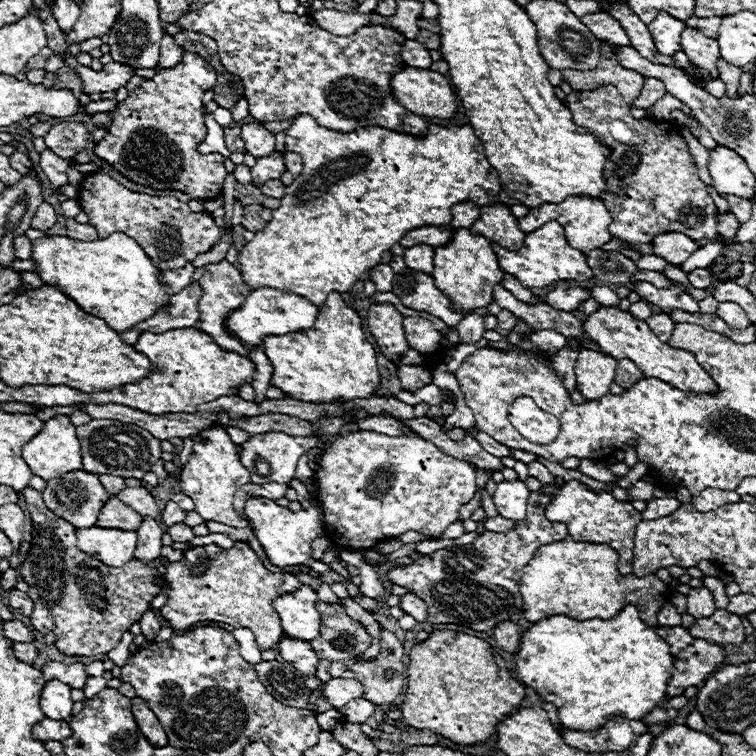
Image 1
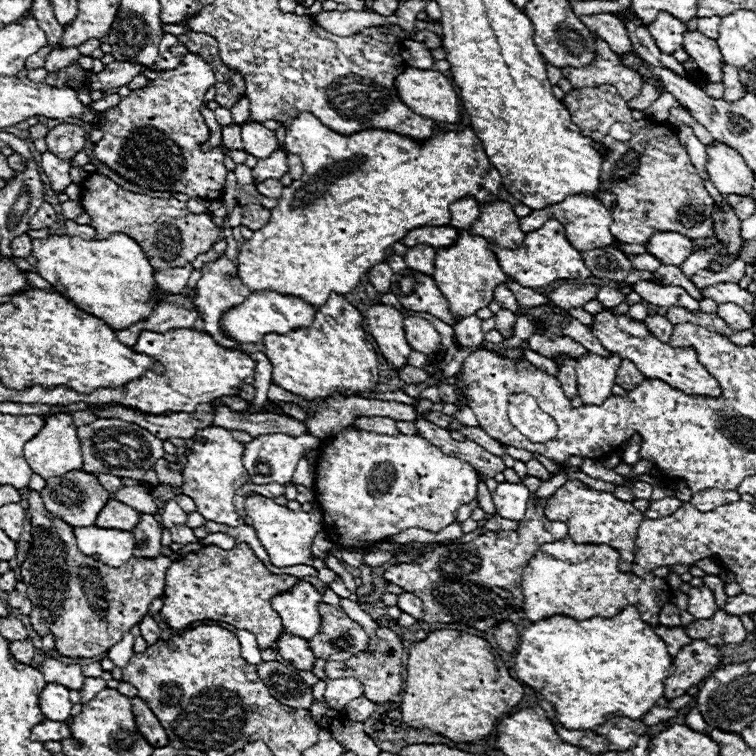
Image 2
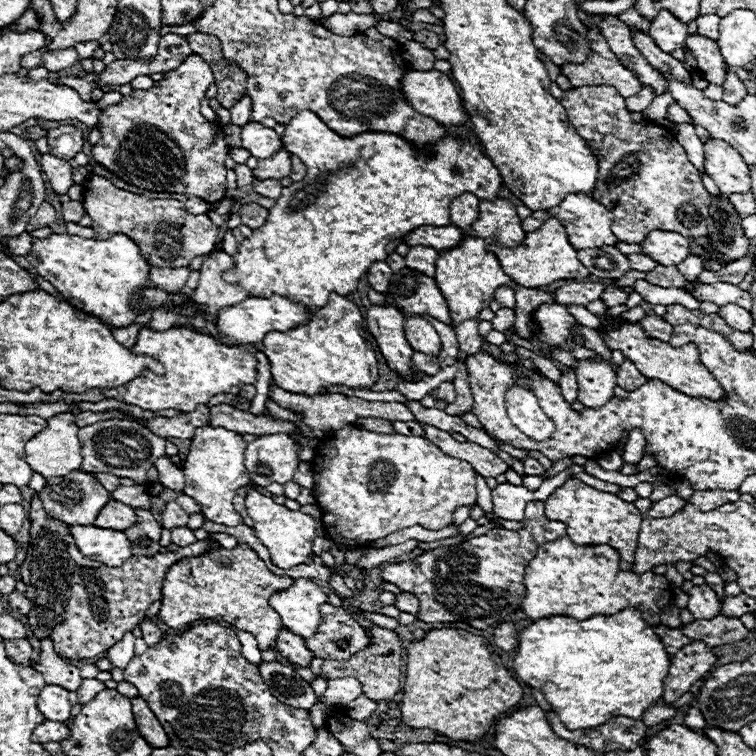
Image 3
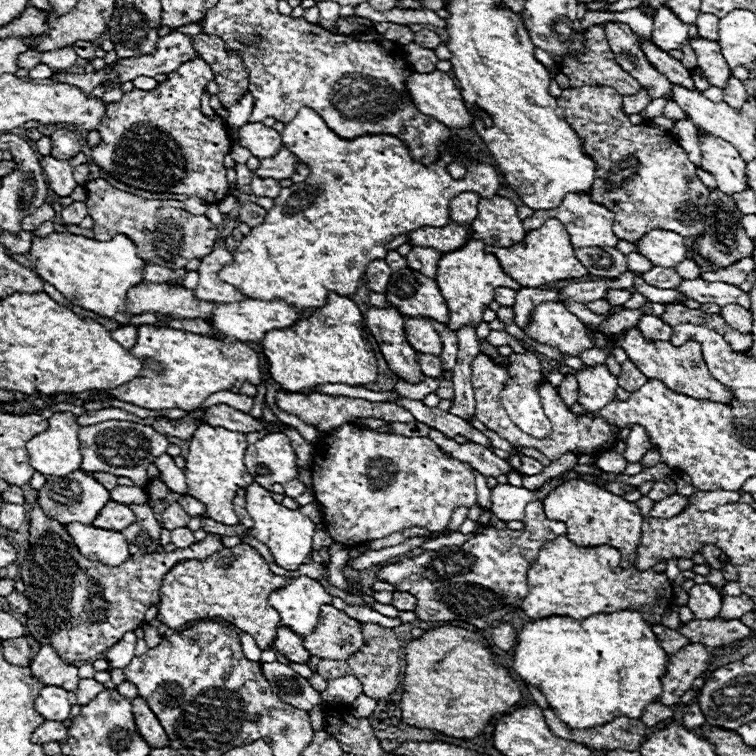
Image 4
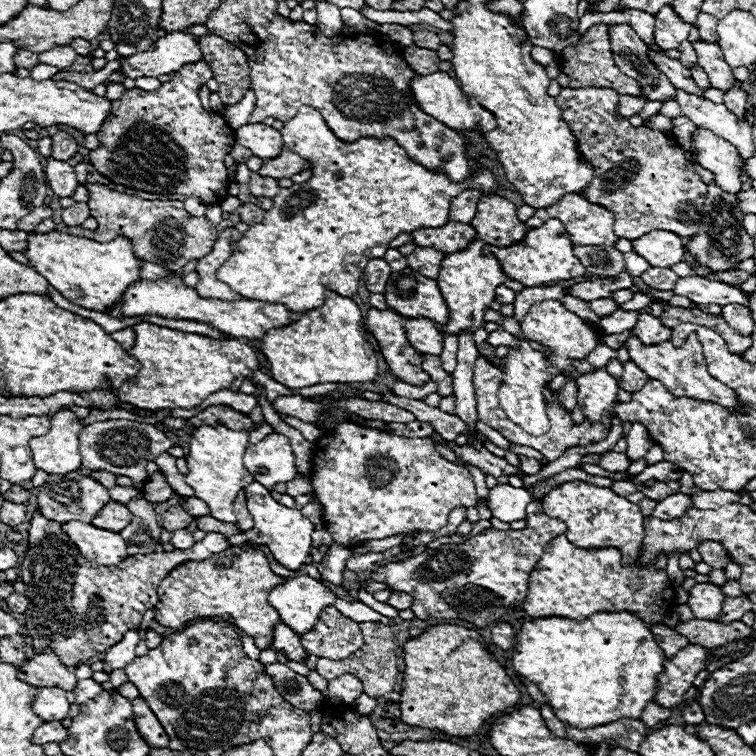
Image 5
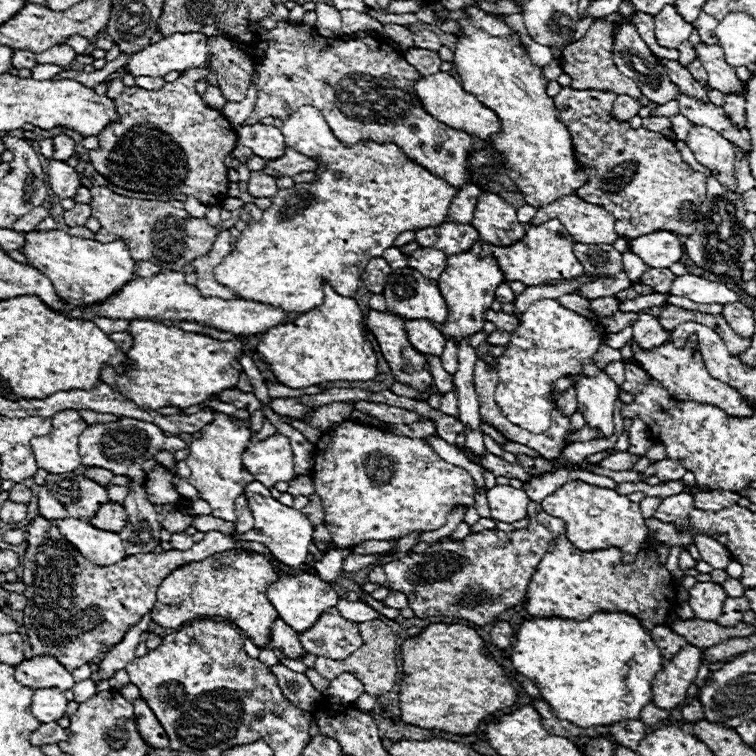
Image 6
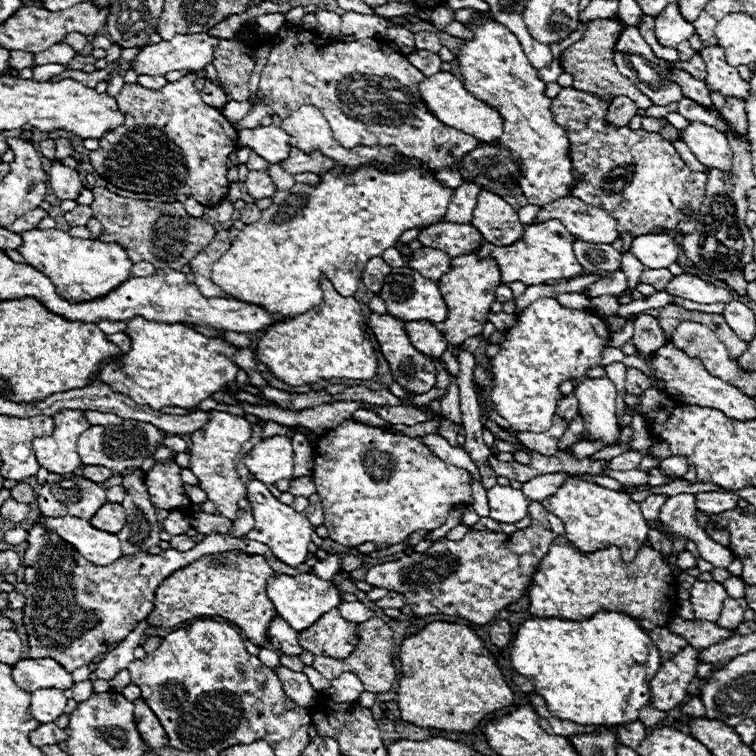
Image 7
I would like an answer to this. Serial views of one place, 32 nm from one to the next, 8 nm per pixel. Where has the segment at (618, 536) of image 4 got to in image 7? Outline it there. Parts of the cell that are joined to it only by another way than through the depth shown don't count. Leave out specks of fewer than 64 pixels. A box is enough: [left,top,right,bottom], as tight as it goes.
[542,478,648,562]

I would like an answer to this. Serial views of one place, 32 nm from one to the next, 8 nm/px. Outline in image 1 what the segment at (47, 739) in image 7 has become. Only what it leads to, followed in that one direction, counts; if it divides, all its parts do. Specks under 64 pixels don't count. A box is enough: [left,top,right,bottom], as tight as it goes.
[32,718,72,742]

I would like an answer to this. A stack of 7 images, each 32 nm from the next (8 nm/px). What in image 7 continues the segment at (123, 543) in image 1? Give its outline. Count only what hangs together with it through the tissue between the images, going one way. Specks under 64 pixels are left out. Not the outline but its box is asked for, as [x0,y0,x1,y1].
[40,516,124,566]

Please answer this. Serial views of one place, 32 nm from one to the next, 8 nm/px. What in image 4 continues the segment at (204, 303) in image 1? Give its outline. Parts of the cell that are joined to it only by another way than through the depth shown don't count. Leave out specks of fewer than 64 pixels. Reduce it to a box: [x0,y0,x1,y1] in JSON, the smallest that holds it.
[194,230,246,304]

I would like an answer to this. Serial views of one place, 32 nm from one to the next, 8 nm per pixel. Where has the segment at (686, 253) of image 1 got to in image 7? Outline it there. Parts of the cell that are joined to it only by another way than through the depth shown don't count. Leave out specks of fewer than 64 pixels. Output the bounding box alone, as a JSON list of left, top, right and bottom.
[630,234,680,268]

